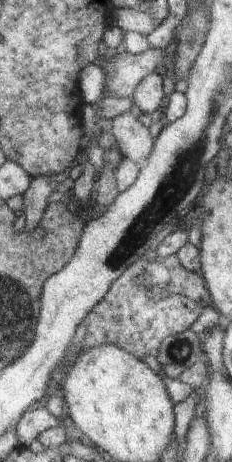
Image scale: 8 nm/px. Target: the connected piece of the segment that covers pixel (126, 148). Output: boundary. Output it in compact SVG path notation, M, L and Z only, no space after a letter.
M130 112L122 113L112 121L112 129L122 156L140 164L153 149L154 143L147 122L136 118Z

